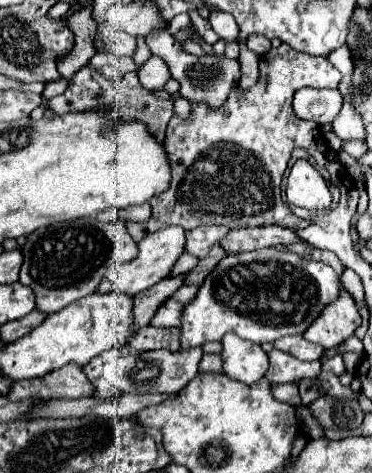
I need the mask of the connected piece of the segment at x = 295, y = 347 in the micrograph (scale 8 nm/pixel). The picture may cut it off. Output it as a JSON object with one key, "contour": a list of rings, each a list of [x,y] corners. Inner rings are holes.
{"contour":[[[286,336],[286,338],[280,338],[280,340],[274,342],[274,348],[280,348],[280,350],[292,354],[298,360],[310,360],[310,358],[320,360],[322,354],[324,354],[324,348],[322,346],[312,344],[312,342],[306,342],[302,336]]]}

